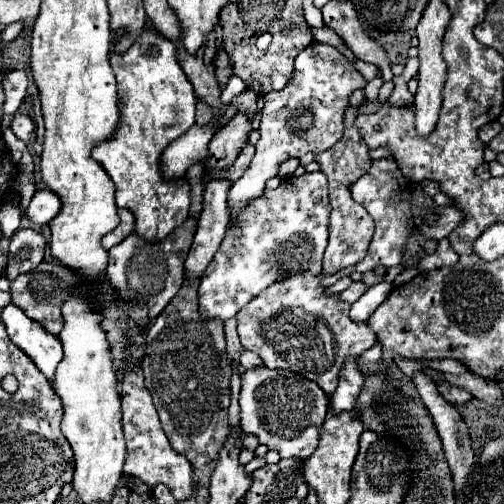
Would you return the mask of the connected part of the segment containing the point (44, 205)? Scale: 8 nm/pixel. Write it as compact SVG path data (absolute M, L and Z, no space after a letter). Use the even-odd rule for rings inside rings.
M36 190L24 214L32 224L44 226L58 214L58 210L60 210L60 200L56 198L56 194L52 194L50 190Z

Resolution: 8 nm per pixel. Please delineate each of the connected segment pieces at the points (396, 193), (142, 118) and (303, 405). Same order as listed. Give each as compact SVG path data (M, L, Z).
M392 156L372 160L370 170L352 184L352 198L362 204L372 220L376 222L374 238L370 242L366 258L354 266L356 272L368 272L376 266L396 266L402 260L404 244L412 232L412 212L410 212L410 184L404 180Z
M146 28L132 46L118 54L112 44L110 62L118 80L120 122L112 136L92 150L92 158L116 184L116 206L132 210L136 234L152 240L166 238L188 218L190 186L182 180L164 180L160 154L194 124L196 96L176 58L176 44Z
M266 366L246 370L242 376L240 408L242 430L258 436L260 444L278 450L282 458L306 460L318 446L318 432L328 410L326 392L312 380L290 370L270 370Z

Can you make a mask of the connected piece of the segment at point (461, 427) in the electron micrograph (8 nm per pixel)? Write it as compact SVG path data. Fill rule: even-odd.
M414 372L412 382L416 384L418 394L420 394L420 398L422 398L424 406L428 408L430 416L434 418L434 424L436 424L438 434L440 434L442 444L444 444L444 454L446 454L446 460L448 460L450 470L452 470L454 486L456 486L456 492L458 492L458 490L462 488L462 484L464 484L466 474L470 472L470 466L474 464L474 450L472 450L472 442L470 442L470 432L468 432L468 426L464 424L464 420L462 420L460 412L458 412L454 406L450 406L450 402L446 402L446 400L438 394L436 384L434 384L432 380L428 380L428 374L424 374L424 372Z

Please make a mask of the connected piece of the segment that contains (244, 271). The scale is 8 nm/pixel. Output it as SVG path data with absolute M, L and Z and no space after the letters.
M322 172L304 173L290 180L284 178L274 190L264 190L260 198L250 202L236 218L240 234L228 230L218 254L206 268L200 290L200 316L206 320L228 320L246 306L252 296L258 296L266 286L286 276L310 270L320 276L322 256L328 244L330 200L326 176Z

